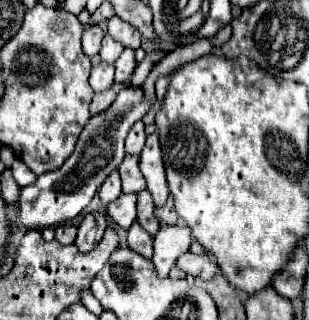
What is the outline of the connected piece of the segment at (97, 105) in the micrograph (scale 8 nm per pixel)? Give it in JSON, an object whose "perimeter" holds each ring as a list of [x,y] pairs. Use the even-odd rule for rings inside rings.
{"perimeter":[[[106,90],[106,92],[100,92],[100,94],[94,94],[92,98],[92,104],[90,104],[90,116],[94,114],[100,114],[100,112],[106,112],[108,106],[114,102],[116,94],[112,90]]]}

